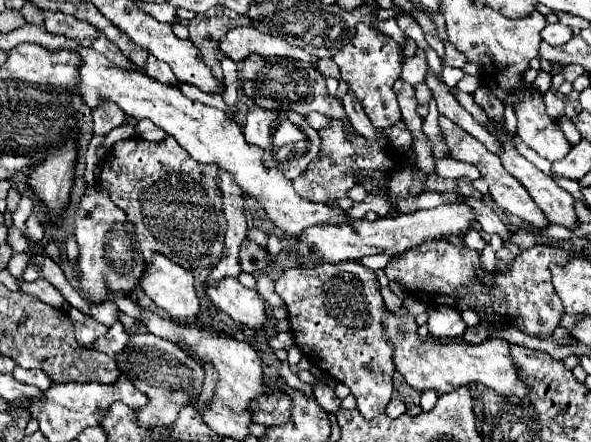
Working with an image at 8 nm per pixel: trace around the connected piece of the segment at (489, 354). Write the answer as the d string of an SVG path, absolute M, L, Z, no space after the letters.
M405 309L399 315L389 313L383 325L385 325L385 335L391 339L395 347L397 371L417 391L437 389L439 395L443 395L469 383L481 383L505 397L527 397L527 393L531 391L531 387L523 381L523 377L519 377L515 361L511 361L511 343L505 339L485 339L475 347L467 343L453 343L453 345L441 345L429 341L421 343L415 335L417 331L415 317L411 317Z

